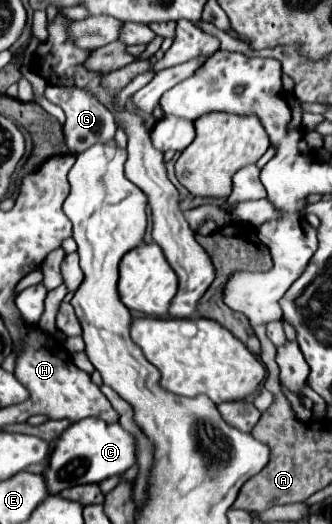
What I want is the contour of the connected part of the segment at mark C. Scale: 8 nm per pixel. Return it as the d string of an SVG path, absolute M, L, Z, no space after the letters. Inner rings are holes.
M84 418L80 422L74 422L54 442L54 450L50 454L50 462L44 472L48 492L58 494L64 488L92 482L98 484L110 476L122 474L136 464L136 454L138 454L136 438L130 432L126 432L118 422L108 424L100 418Z

